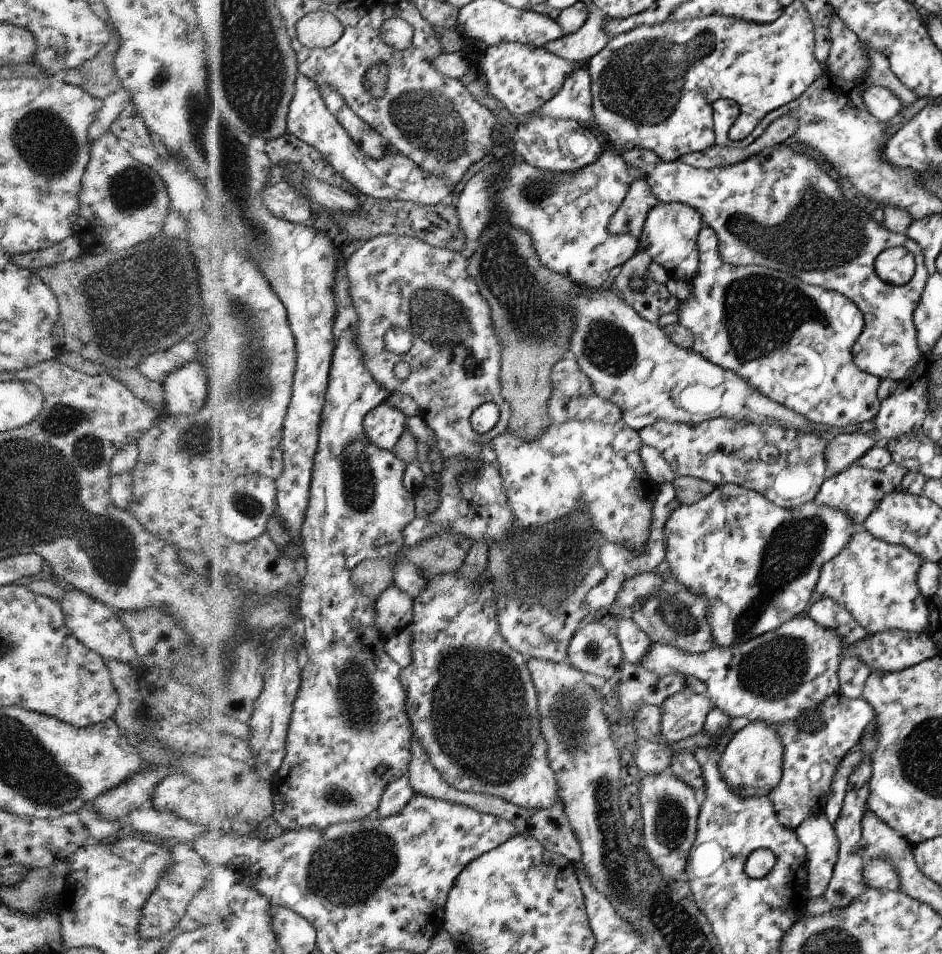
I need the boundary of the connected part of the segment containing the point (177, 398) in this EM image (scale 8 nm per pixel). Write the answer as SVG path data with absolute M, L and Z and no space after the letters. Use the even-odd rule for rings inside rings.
M200 358L168 374L162 382L165 411L176 417L196 414L206 401L208 378Z

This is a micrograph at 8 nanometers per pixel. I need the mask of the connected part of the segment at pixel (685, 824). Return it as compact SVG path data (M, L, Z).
M669 771L654 776L641 775L636 781L640 783L643 846L646 853L659 872L662 872L662 876L670 876L670 880L684 878L694 841L697 840L696 822L700 822L700 806L696 802L696 794L688 784Z

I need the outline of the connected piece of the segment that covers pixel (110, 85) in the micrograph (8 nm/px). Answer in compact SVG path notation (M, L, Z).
M112 28L112 38L102 50L78 68L62 70L63 79L74 86L80 86L93 97L104 100L121 89L120 78L116 76L114 56L120 50L120 36L116 28Z

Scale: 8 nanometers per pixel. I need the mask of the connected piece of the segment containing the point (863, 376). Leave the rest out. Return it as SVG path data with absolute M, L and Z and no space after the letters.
M708 226L701 228L700 239L697 242L700 247L700 265L698 266L697 276L692 280L692 294L688 300L682 300L678 303L678 324L682 324L684 328L688 328L693 337L692 349L698 351L702 358L709 359L715 365L721 366L724 370L734 371L739 377L744 379L750 386L756 389L760 394L784 404L788 408L792 408L794 412L806 416L810 422L818 424L823 428L846 428L850 424L862 424L873 420L880 412L881 400L878 400L877 390L881 379L877 376L862 372L854 360L852 360L852 346L858 340L858 336L862 334L862 330L866 328L863 312L858 308L857 303L852 302L846 295L826 290L821 286L806 284L802 279L796 278L788 273L769 269L760 265L754 266L732 266L721 258L718 250L717 231L712 230Z

